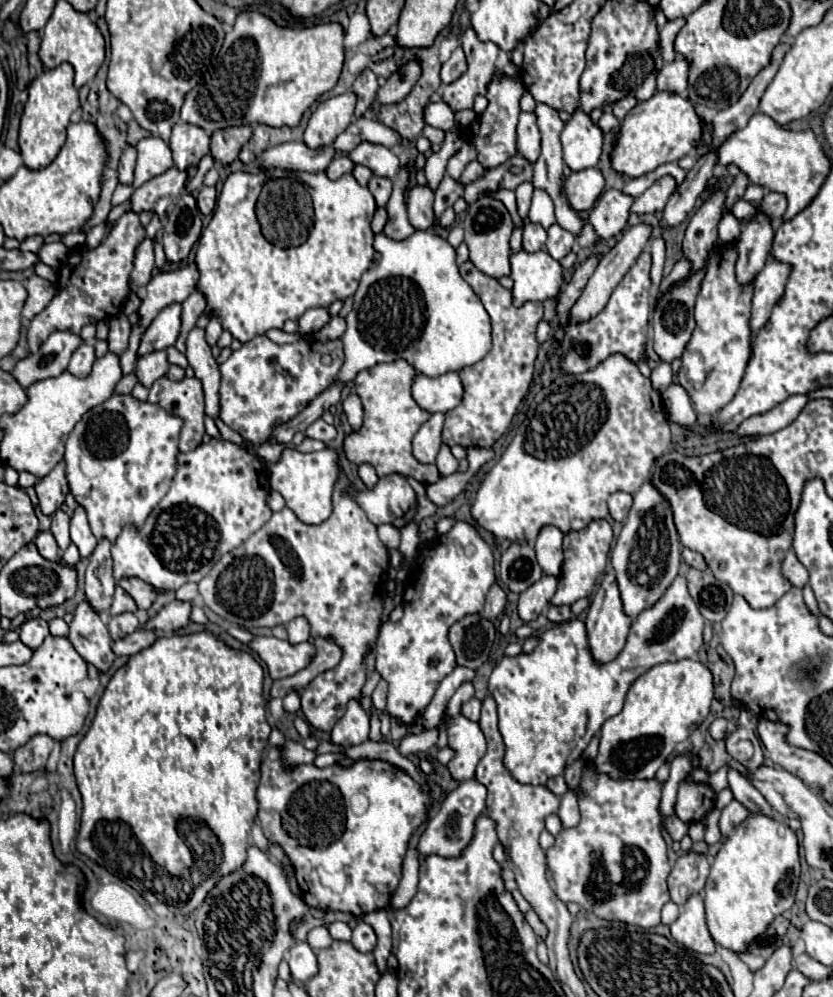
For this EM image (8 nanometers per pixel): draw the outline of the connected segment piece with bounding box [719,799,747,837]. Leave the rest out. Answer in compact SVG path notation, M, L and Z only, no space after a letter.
M735 799L721 811L719 817L719 831L723 837L729 837L733 833L733 829L747 817L747 811L743 811L741 803L735 803Z

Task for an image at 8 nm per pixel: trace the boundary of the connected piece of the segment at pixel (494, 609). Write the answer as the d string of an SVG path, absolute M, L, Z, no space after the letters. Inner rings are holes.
M495 583L495 585L489 589L489 593L487 593L487 601L485 601L483 617L495 621L495 619L505 611L505 603L507 603L505 591Z

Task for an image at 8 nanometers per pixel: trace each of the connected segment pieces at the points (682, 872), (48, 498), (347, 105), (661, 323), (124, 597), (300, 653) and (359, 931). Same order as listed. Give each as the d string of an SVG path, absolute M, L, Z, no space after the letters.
M693 851L683 853L675 861L667 877L671 901L677 905L683 905L691 895L701 893L707 881L707 875L709 875L709 863L703 855L693 853Z
M59 463L47 477L43 477L35 485L35 491L37 491L39 507L41 507L43 515L51 517L65 503L65 497L69 493L67 479L65 479L65 465Z
M347 91L343 95L337 95L319 103L319 107L313 111L305 129L305 135L303 135L305 145L311 149L331 145L337 139L337 135L349 127L353 119L355 101L357 101L355 93Z
M703 271L695 273L689 277L687 283L669 287L669 291L663 295L661 301L657 301L653 317L651 317L651 327L653 327L653 349L665 363L673 363L679 359L691 339L691 333L695 329L695 319L693 319L693 307L695 307L695 297L699 293L699 283L701 283Z
M119 585L115 587L115 599L113 599L113 605L111 605L111 609L109 609L109 613L111 615L119 615L119 613L125 613L125 611L131 611L131 613L135 613L139 607L137 607L137 603L133 601L133 597L129 595L129 593L125 593Z
M255 637L249 647L265 661L269 667L271 679L283 679L287 675L295 675L299 669L307 667L315 655L315 647L311 643L291 645L277 637Z
M359 921L359 925L353 929L353 937L351 937L351 943L357 951L373 951L375 943L377 943L377 935L373 931L371 925Z

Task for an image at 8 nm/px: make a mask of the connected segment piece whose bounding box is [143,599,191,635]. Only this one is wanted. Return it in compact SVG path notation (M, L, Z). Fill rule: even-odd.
M171 601L169 605L165 605L153 619L149 619L143 627L145 629L153 629L159 631L163 635L171 635L177 629L185 627L191 619L191 603L185 601Z

